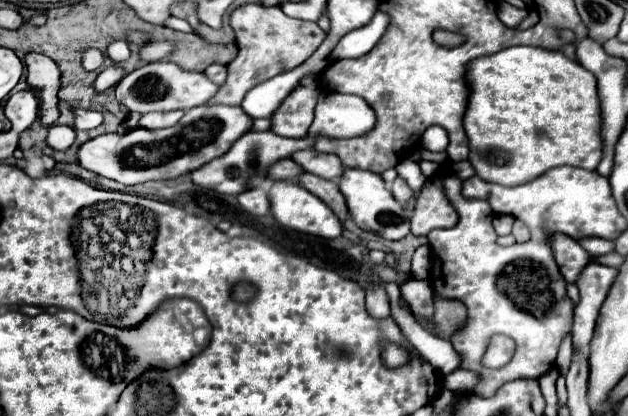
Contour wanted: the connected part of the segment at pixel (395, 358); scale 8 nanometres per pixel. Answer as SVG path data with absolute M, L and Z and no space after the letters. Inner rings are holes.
M387 345L383 351L383 361L387 367L399 367L407 363L407 353L397 345Z

